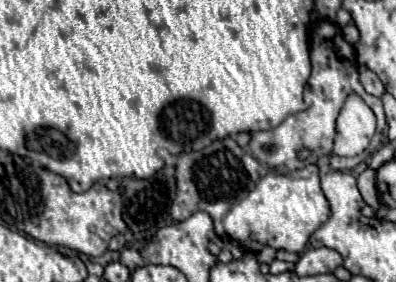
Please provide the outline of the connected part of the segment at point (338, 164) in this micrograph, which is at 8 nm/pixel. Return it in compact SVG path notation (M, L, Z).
M362 152L360 156L354 156L354 158L338 158L338 156L330 156L332 160L332 168L334 170L346 170L346 168L354 168L356 164L364 162L368 158L368 152Z

